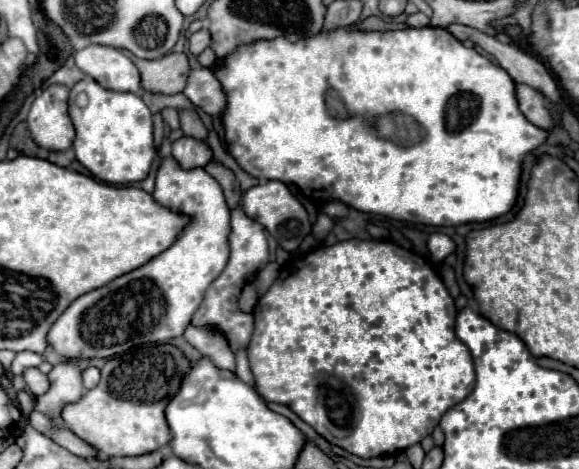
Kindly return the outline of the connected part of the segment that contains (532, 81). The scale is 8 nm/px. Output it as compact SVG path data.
M450 24L446 30L452 32L458 40L472 40L482 50L496 56L498 64L512 76L514 82L518 82L518 84L522 82L522 84L528 84L528 86L540 90L556 106L562 104L562 98L560 98L554 78L548 74L546 66L540 60L536 60L532 54L522 52L516 46L502 44L500 40L496 40L476 28L464 26L464 24Z

